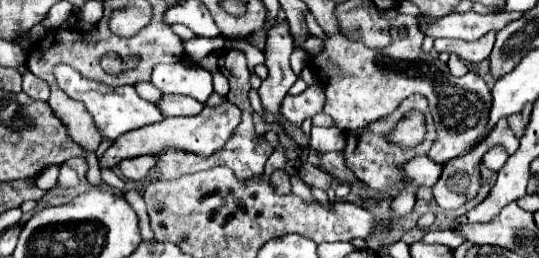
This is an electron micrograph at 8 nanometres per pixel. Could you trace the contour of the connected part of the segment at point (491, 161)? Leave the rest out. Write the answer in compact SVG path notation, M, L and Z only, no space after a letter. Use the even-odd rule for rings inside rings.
M495 145L495 147L491 147L485 155L483 155L483 163L491 169L491 171L499 171L501 167L503 167L503 163L507 161L507 153L505 153L505 149L501 147L501 145Z

